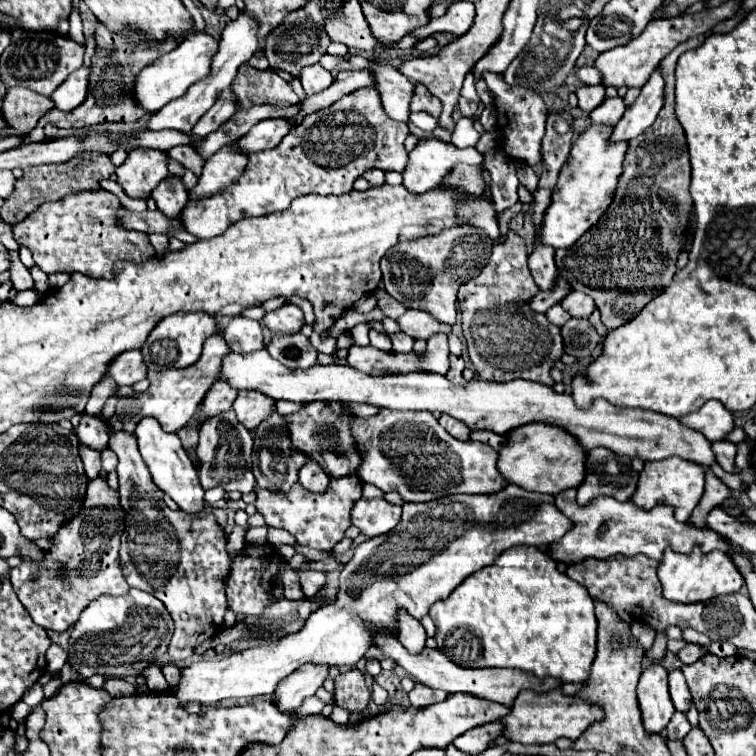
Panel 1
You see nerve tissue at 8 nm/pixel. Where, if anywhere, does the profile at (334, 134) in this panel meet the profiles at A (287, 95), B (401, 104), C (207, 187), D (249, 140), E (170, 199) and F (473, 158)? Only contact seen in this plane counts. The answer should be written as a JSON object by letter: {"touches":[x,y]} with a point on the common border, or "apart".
{"A":"apart","B":{"touches":[385,111]},"C":{"touches":[227,185]},"D":{"touches":[271,147]},"E":{"touches":[182,208]},"F":{"touches":[406,163]}}

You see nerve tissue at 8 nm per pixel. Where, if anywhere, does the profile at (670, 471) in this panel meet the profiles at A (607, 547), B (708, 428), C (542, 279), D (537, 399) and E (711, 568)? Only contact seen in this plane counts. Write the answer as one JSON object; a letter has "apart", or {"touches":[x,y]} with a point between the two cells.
{"A":{"touches":[657,505]},"B":"apart","C":"apart","D":{"touches":[678,457]},"E":"apart"}

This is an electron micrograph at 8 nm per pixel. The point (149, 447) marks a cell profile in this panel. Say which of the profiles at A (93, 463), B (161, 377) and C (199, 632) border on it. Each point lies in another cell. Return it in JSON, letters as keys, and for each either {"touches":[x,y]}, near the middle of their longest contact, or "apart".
{"A":"apart","B":{"touches":[157,424]},"C":{"touches":[148,467]}}

